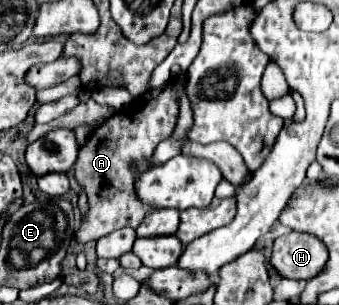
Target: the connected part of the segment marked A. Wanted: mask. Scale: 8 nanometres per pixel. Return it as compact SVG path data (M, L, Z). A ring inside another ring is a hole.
M169 80L165 86L151 88L141 98L127 104L121 112L117 110L107 124L93 130L87 144L81 148L77 164L75 164L75 178L81 188L85 188L89 196L89 212L81 220L79 230L75 232L75 242L87 244L91 240L99 240L101 236L111 234L113 230L137 224L151 212L151 206L145 206L137 200L133 182L139 172L145 170L143 160L149 158L155 146L171 138L179 118L179 90L183 88L183 80ZM131 160L139 160L141 166L131 168Z

